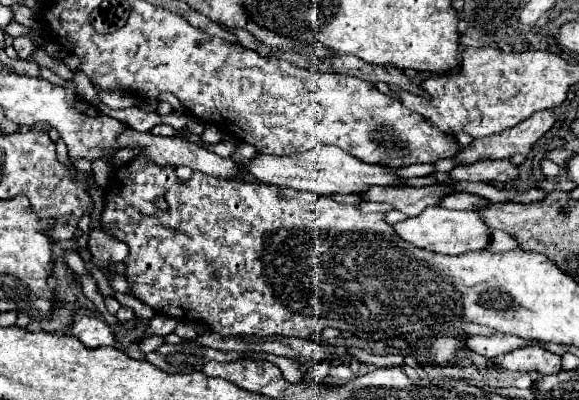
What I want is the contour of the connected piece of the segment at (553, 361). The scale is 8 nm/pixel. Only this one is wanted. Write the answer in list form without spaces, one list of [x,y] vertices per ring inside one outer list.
[[[525,345],[511,353],[505,353],[493,367],[505,371],[537,371],[541,375],[557,375],[561,371],[561,357],[545,349],[543,345]]]

